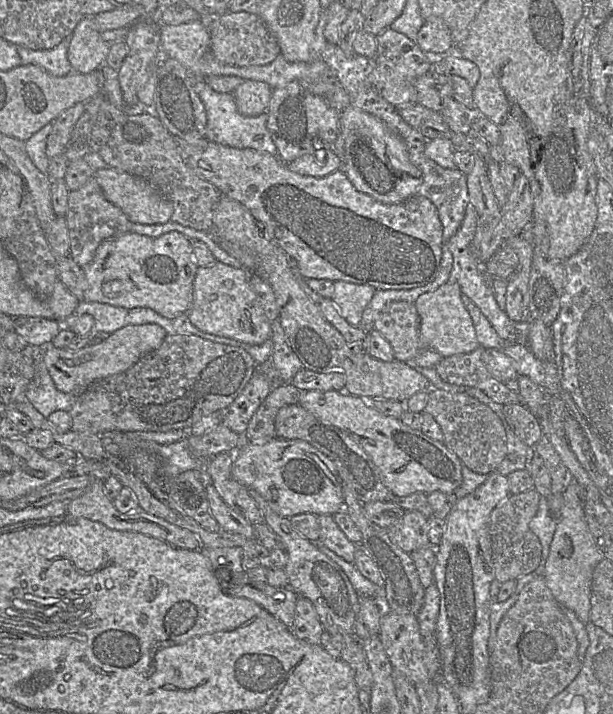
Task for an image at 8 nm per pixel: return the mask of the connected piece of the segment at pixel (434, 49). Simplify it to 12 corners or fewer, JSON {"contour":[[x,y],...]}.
{"contour":[[441,19],[421,27],[417,44],[427,56],[451,50],[450,30]]}

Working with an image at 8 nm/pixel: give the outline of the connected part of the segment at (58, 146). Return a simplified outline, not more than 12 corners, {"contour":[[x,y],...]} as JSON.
{"contour":[[76,103],[53,121],[46,143],[49,159],[64,153],[83,112]]}

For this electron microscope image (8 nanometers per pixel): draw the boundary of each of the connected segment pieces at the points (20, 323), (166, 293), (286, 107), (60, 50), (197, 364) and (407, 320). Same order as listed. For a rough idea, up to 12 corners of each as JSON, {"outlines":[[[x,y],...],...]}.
{"outlines":[[[14,317],[14,331],[34,347],[62,327],[44,317]],[[177,231],[103,241],[83,300],[186,313],[198,269]],[[298,82],[274,89],[267,128],[279,159],[333,150],[341,112]],[[71,36],[48,50],[18,46],[22,65],[39,66],[52,76],[72,72],[67,56]],[[167,335],[93,382],[71,430],[188,430],[240,395],[243,348]],[[415,304],[383,308],[373,330],[389,342],[396,361],[411,363],[428,349]]]}

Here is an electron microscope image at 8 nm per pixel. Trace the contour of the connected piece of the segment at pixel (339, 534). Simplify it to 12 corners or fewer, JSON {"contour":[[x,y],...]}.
{"contour":[[319,515],[319,542],[348,563],[357,545],[333,520]]}

